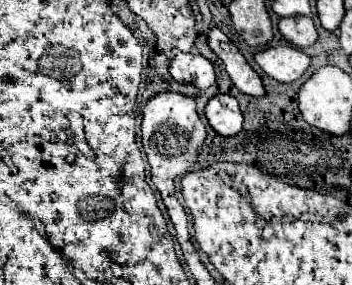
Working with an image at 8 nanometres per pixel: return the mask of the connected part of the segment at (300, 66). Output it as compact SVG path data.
M272 46L256 52L256 64L278 82L296 82L310 66L310 58L296 46Z

